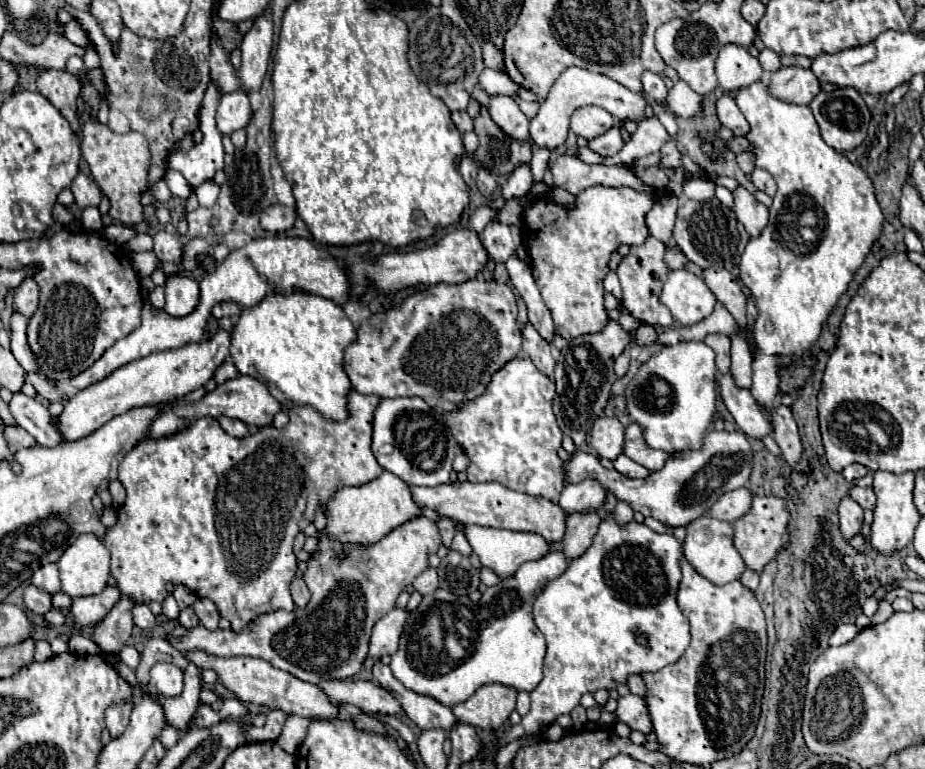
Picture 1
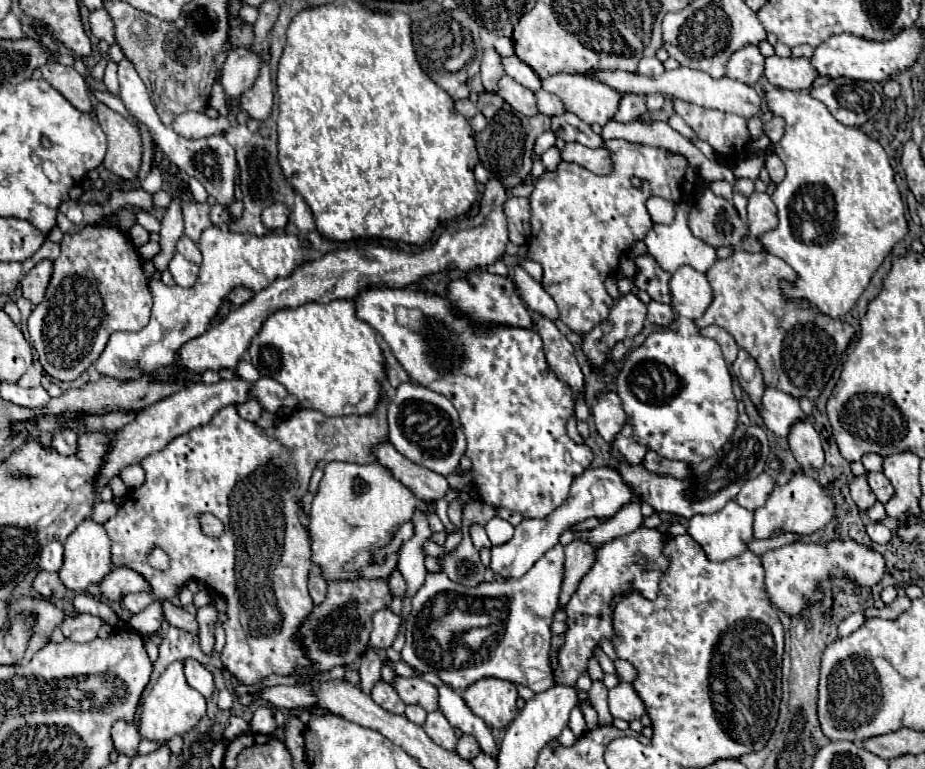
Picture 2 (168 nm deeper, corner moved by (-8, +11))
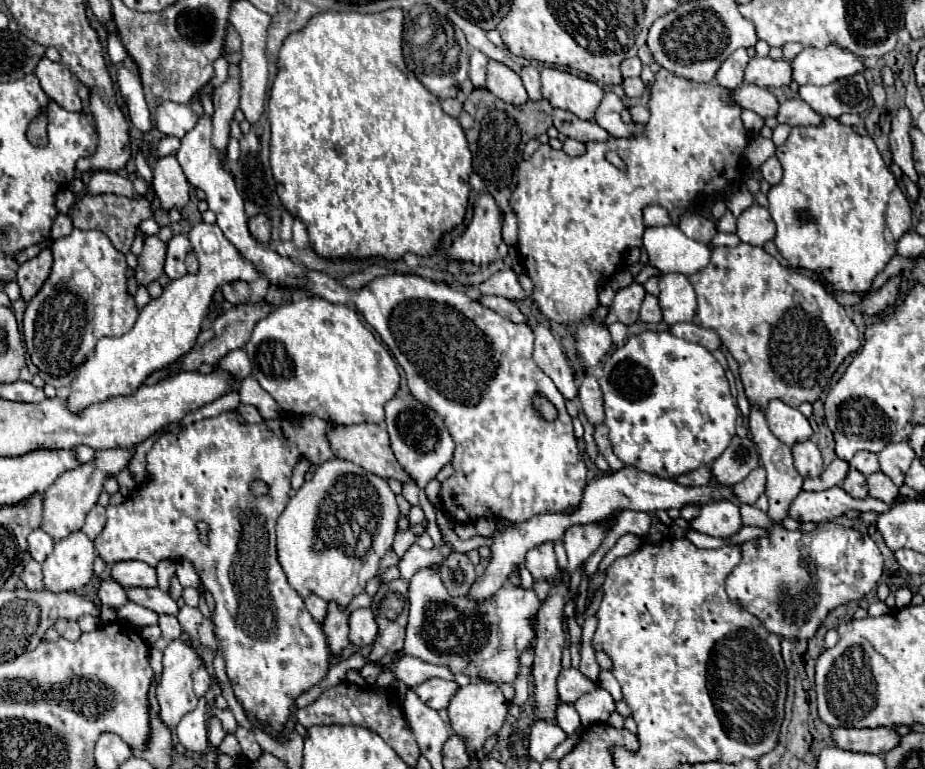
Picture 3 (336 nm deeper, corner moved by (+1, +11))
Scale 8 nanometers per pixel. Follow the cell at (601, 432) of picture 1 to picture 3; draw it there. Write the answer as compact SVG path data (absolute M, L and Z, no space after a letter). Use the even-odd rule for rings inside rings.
M586 375L580 383L578 389L578 399L580 405L592 425L604 423L604 401L602 401L602 391L598 385L598 379L594 375Z

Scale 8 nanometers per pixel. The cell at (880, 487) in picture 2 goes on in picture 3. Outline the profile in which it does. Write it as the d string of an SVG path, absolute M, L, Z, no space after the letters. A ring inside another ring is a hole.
M872 473L866 477L866 485L868 485L868 494L874 499L880 499L884 503L894 503L898 499L904 499L904 495L900 493L900 489L884 475L884 473Z

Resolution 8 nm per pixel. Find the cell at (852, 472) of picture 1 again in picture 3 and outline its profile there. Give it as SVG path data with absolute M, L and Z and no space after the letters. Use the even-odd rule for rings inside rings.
M858 451L858 453L854 455L854 459L850 461L850 465L852 465L854 469L858 469L862 475L870 475L870 473L880 471L880 467L878 467L878 457L876 457L876 453L870 453L870 451Z

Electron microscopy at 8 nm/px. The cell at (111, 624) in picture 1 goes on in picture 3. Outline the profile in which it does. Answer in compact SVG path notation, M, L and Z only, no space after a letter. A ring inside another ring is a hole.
M58 619L56 621L56 631L68 639L68 641L76 641L80 637L80 627L78 627L78 621L68 621L68 619Z

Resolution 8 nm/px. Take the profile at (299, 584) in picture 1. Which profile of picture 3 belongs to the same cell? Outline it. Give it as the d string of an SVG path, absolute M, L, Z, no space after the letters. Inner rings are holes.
M308 595L306 599L304 599L304 603L306 603L306 609L312 613L312 617L318 621L318 623L322 623L322 619L324 619L324 615L326 615L326 601L324 599L320 599L318 595Z

